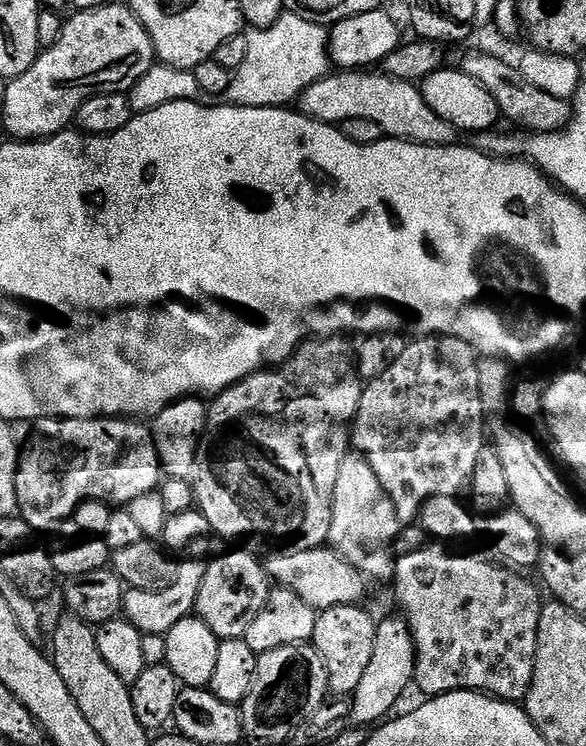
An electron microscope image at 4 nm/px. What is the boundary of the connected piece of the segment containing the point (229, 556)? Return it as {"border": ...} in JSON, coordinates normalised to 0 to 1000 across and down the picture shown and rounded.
{"border":[[[423,737],[389,740],[370,751],[353,752],[352,775],[345,775],[345,791],[338,791],[338,802],[331,816],[358,845],[377,858],[408,858],[420,850],[427,834],[440,828],[440,818],[454,812],[461,792],[457,765],[449,759],[445,747]]]}

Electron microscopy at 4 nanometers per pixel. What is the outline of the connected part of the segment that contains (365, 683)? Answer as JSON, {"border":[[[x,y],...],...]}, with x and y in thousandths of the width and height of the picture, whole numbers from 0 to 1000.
{"border":[[[681,824],[669,826],[664,831],[650,830],[642,838],[638,877],[625,891],[618,914],[611,914],[611,925],[597,938],[599,969],[608,973],[647,972],[664,958],[660,954],[688,936],[689,926],[705,921],[708,905],[710,863],[703,858],[696,836]]]}

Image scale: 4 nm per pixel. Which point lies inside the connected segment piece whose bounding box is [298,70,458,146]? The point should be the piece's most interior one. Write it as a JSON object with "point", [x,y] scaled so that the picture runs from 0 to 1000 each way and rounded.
{"point":[679,142]}

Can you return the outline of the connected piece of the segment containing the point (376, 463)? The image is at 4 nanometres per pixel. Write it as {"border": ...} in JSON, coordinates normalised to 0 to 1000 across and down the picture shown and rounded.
{"border":[[[724,448],[710,454],[717,456],[706,457],[705,461],[703,457],[691,460],[686,476],[681,477],[679,485],[672,485],[672,491],[666,491],[666,496],[657,496],[648,505],[626,511],[619,516],[608,562],[601,564],[597,575],[599,599],[613,610],[621,611],[625,619],[631,619],[631,630],[638,630],[638,641],[645,641],[645,646],[652,649],[652,657],[659,657],[666,673],[672,673],[672,684],[679,689],[684,704],[689,705],[703,705],[715,698],[720,678],[734,668],[742,665],[790,666],[790,660],[794,664],[804,655],[809,625],[816,625],[816,609],[823,609],[823,603],[829,598],[829,568],[826,574],[829,548],[816,523],[816,473],[812,468],[804,466],[788,453],[775,453],[773,450]]]}

